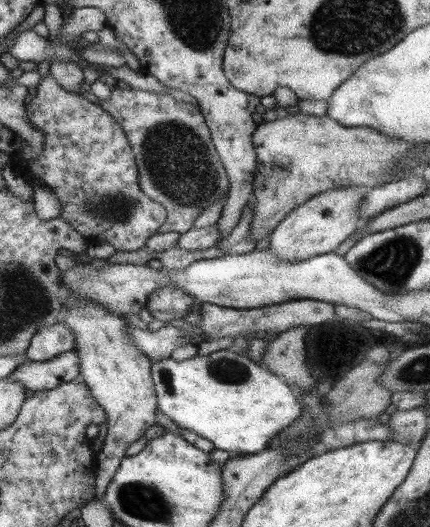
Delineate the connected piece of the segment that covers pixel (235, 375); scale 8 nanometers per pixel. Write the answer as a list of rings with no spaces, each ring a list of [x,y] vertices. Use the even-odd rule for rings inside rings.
[[[236,349],[211,352],[206,356],[198,354],[192,358],[177,361],[172,357],[152,362],[151,376],[158,400],[158,408],[179,427],[189,429],[214,444],[214,448],[226,450],[231,455],[251,455],[272,447],[271,440],[291,426],[304,407],[301,398],[289,383],[259,366]]]

